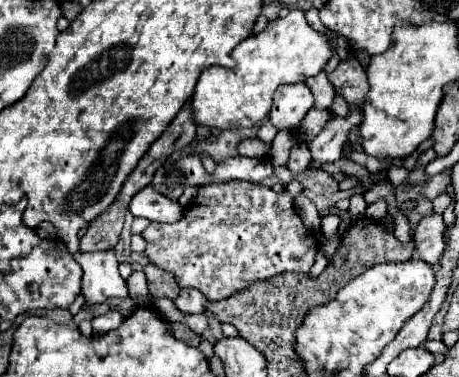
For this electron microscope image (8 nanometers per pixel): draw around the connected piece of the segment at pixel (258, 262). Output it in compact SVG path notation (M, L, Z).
M228 181L228 183L212 183L202 185L192 205L188 205L184 217L172 225L168 223L150 223L150 227L142 233L146 239L146 255L160 269L176 275L180 287L196 287L210 301L226 299L242 289L246 289L252 281L268 279L272 275L284 271L308 273L314 265L314 255L318 249L318 239L312 231L302 225L302 219L294 211L294 203L290 193L284 189L282 193L274 193L270 187L262 187L250 181Z

